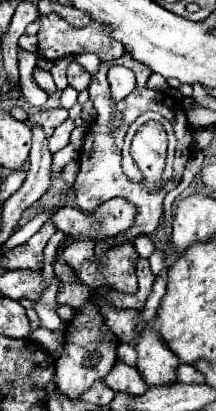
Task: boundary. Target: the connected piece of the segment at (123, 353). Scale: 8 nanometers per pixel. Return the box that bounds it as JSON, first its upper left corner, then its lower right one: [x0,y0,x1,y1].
[118,344,136,366]

